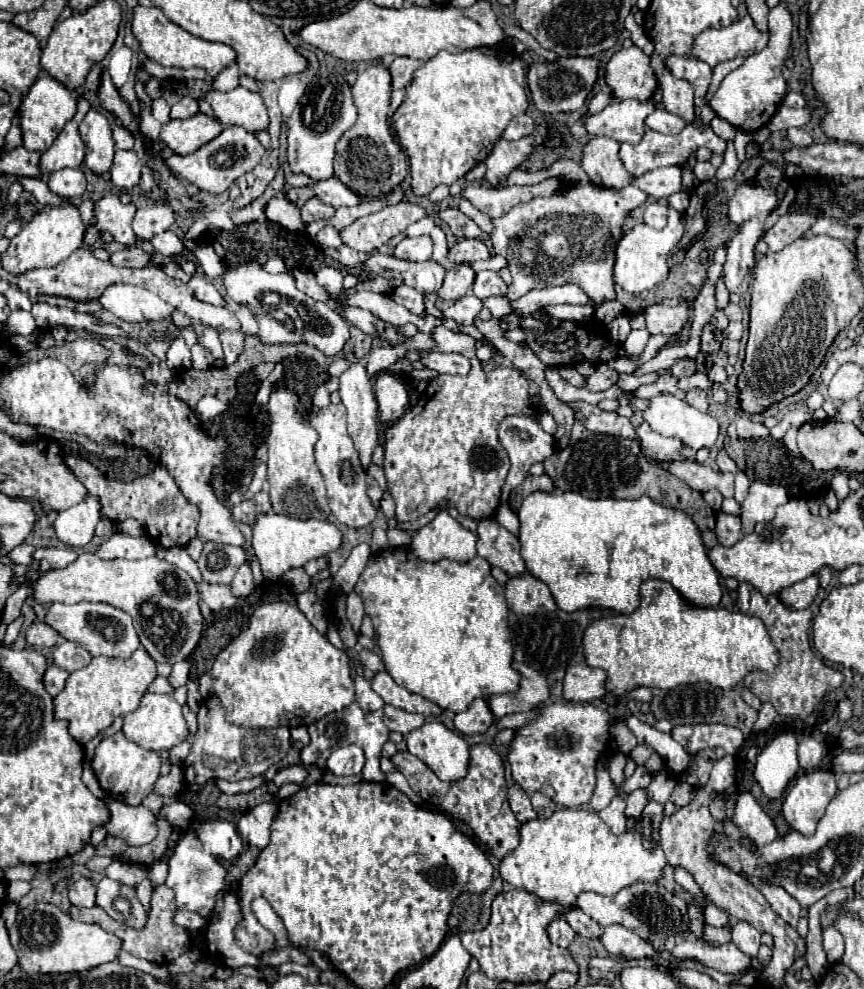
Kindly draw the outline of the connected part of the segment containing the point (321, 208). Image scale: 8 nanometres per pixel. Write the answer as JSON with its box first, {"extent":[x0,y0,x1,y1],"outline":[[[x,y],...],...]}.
{"extent":[301,198,335,226],"outline":[[[311,198],[303,208],[301,208],[301,216],[303,216],[303,224],[309,226],[311,222],[315,220],[321,220],[321,218],[331,218],[335,214],[335,208],[319,202],[317,198]]]}

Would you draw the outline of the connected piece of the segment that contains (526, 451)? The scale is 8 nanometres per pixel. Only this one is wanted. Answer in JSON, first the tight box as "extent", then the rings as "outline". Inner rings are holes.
{"extent":[499,416,555,488],"outline":[[[507,416],[499,424],[499,442],[511,458],[507,484],[517,488],[529,474],[529,468],[549,458],[555,450],[555,440],[535,418]]]}

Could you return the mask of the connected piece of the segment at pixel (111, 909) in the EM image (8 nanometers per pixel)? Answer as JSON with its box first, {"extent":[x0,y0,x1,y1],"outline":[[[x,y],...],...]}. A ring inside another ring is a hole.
{"extent":[97,878,147,930],"outline":[[[103,878],[97,884],[97,906],[101,906],[113,920],[141,930],[147,920],[145,908],[135,896],[135,888],[123,886],[117,880]]]}

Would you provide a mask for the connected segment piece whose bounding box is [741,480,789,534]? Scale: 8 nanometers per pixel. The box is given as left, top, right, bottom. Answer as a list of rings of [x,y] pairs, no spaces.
[[[753,482],[749,488],[749,494],[741,506],[741,522],[743,522],[743,534],[751,534],[757,522],[769,522],[775,516],[777,506],[787,504],[789,494],[783,486],[777,484],[765,484],[765,482]]]

